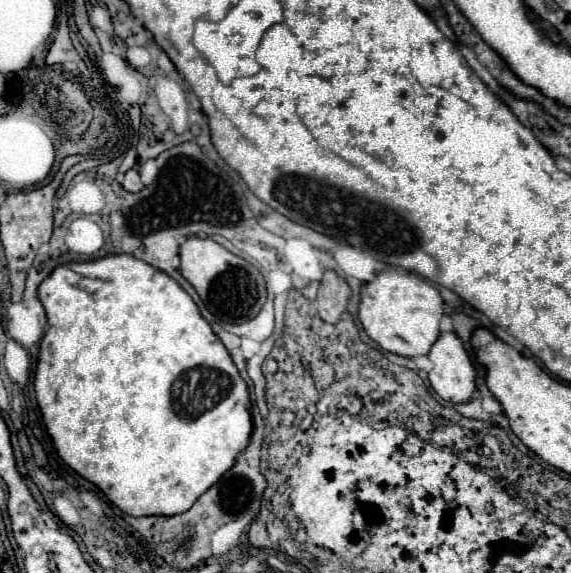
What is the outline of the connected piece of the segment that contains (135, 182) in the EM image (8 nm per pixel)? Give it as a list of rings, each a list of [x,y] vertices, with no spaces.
[[[129,169],[129,171],[125,173],[125,179],[123,179],[123,189],[131,191],[131,193],[139,193],[139,191],[143,189],[143,183],[141,183],[141,179],[139,179],[137,169]]]

